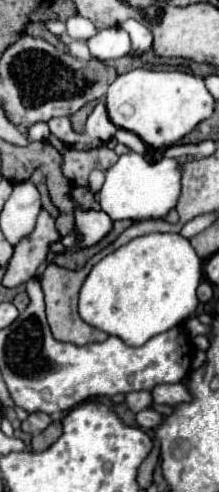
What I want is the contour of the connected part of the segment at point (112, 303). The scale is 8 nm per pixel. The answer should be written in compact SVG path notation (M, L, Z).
M147 234L141 238L133 238L129 244L107 254L93 266L81 288L79 314L89 326L95 326L109 336L121 338L129 346L143 346L155 334L167 332L173 326L181 324L199 306L195 294L199 282L201 260L189 240L185 240L181 234Z

